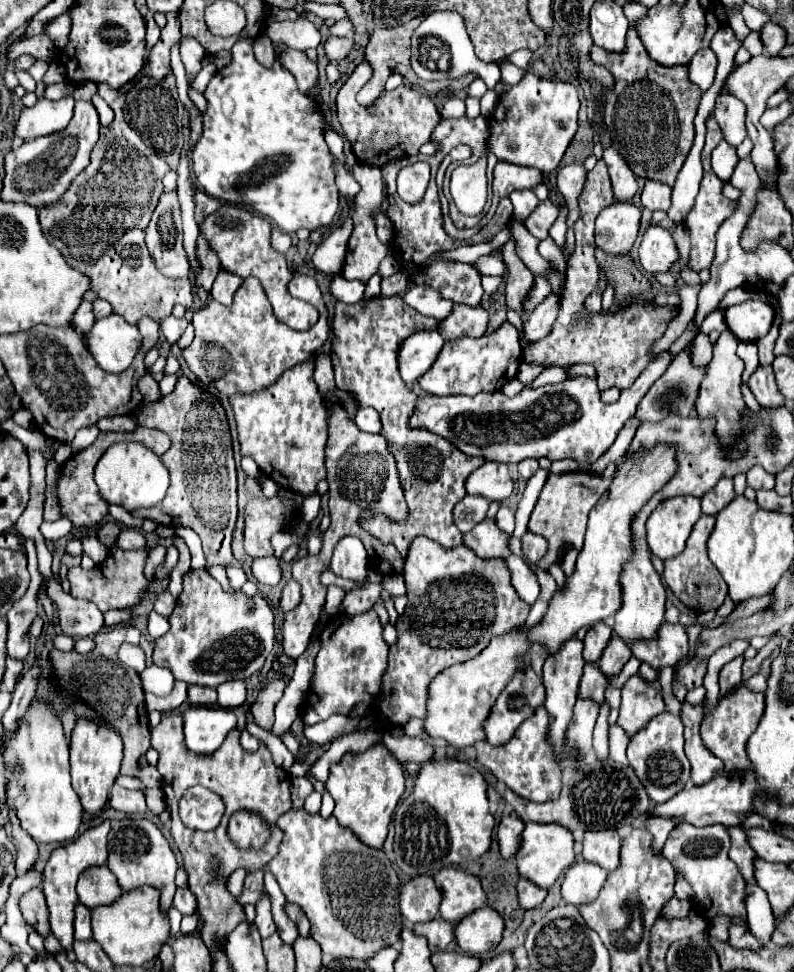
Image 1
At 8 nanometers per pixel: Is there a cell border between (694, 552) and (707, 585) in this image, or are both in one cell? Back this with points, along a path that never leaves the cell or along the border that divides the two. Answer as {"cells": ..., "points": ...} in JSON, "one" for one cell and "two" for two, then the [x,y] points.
{"cells":"one","points":[[699,578]]}

